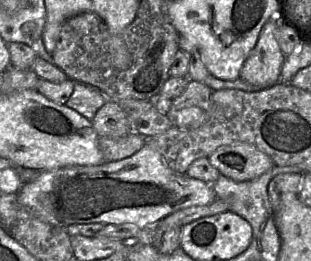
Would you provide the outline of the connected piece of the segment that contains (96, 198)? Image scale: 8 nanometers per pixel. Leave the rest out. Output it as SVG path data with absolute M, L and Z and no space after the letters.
M149 140L144 146L135 154L125 159L103 163L96 166L70 166L63 167L55 170L48 170L40 172L39 175L24 184L17 193L17 202L19 206L27 211L32 217L39 219L42 222L50 224L58 228L67 228L74 224L90 224L90 223L102 223L104 225L109 224L135 224L139 228L144 229L146 227L153 227L165 217L191 206L207 205L217 199L217 196L213 190L211 184L205 183L201 180L189 177L187 174L179 174L173 171L165 162L161 153L149 143Z

